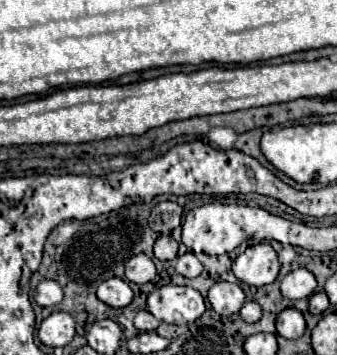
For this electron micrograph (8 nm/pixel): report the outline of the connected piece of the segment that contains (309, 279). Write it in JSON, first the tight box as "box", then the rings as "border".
{"box":[281,268,315,300],"border":[[[297,268],[281,280],[281,294],[289,300],[309,298],[315,292],[315,286],[315,276],[307,268]]]}

